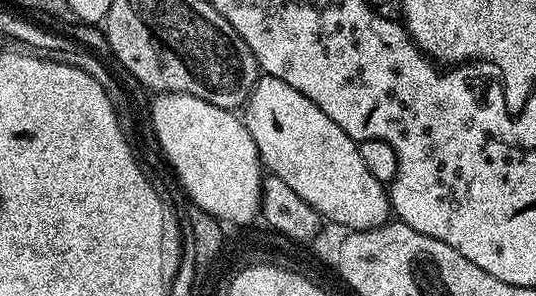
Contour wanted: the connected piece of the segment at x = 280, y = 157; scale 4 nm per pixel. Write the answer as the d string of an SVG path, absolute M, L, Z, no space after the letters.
M258 77L243 107L243 121L247 132L251 132L251 140L255 140L262 167L279 176L326 223L346 226L344 229L352 232L370 230L390 221L386 187L367 172L357 143L303 92L278 78Z

